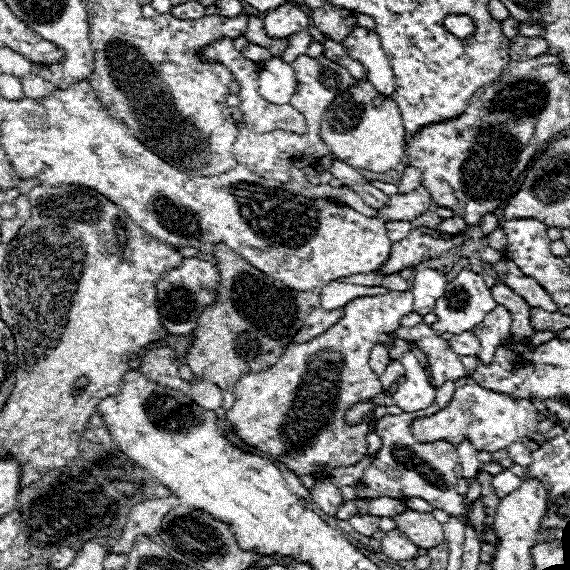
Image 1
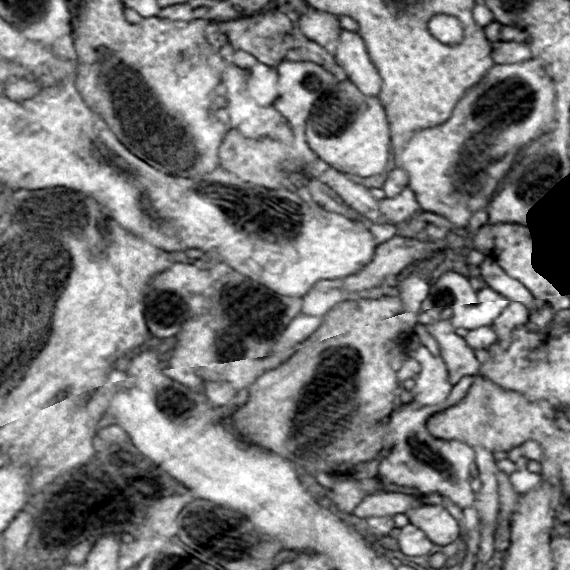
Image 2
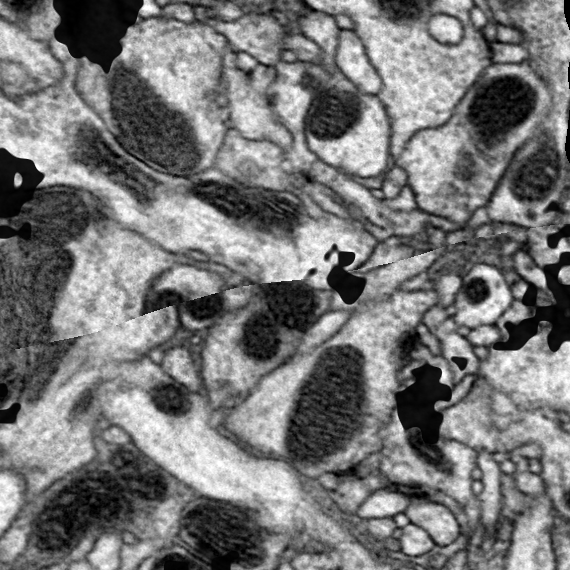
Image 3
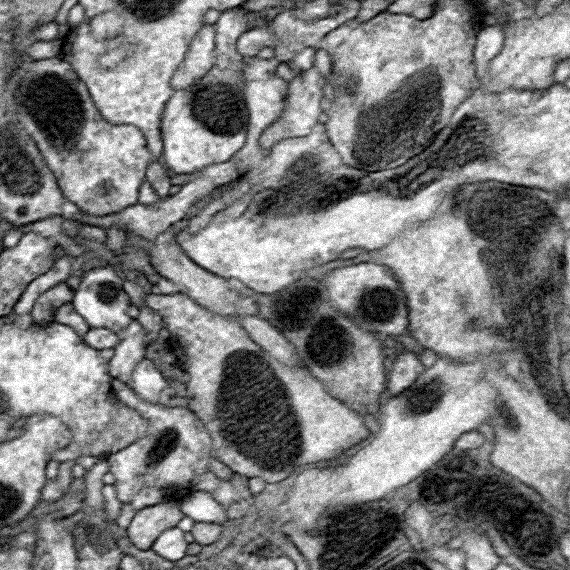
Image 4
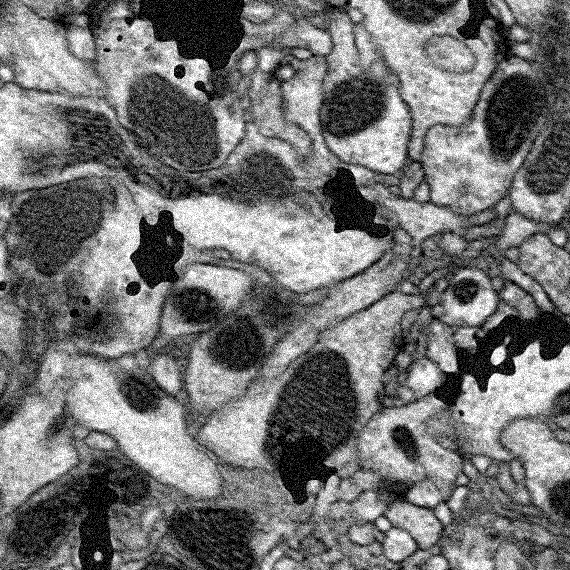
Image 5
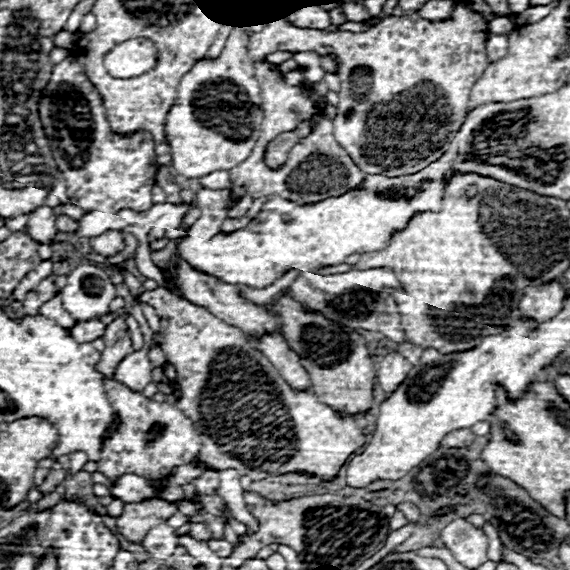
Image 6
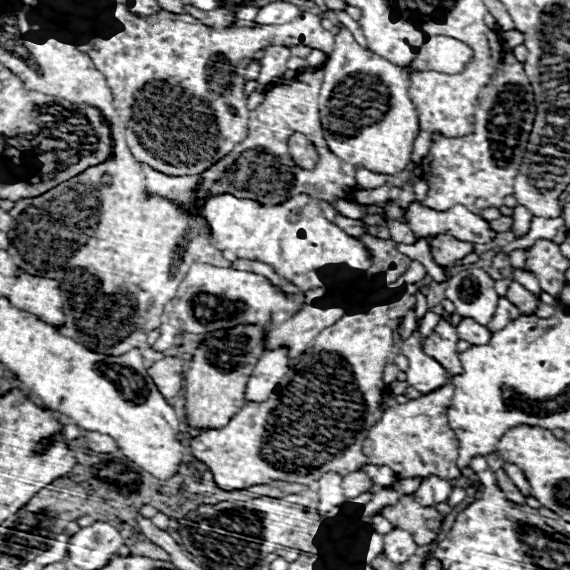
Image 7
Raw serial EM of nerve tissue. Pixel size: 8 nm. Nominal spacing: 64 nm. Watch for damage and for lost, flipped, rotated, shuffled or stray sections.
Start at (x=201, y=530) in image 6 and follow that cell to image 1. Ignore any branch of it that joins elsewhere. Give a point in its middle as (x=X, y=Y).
(x=368, y=525)

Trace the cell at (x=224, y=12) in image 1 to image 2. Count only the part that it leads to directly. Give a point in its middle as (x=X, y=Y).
(x=222, y=12)

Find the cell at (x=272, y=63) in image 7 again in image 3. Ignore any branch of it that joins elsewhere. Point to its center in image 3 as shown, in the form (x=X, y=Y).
(x=244, y=62)

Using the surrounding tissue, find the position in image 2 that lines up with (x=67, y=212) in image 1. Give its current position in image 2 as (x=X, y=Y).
(x=52, y=216)

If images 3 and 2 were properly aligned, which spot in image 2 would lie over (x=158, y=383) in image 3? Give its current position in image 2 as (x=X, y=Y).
(x=156, y=383)

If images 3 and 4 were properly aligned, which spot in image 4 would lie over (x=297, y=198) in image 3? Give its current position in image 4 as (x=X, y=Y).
(x=255, y=194)

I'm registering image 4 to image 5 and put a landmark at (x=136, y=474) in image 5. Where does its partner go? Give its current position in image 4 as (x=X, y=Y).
(x=433, y=474)

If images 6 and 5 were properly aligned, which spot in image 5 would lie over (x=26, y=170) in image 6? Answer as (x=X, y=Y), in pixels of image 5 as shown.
(x=553, y=166)

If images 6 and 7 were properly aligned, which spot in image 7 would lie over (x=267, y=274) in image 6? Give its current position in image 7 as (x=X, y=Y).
(x=292, y=278)

